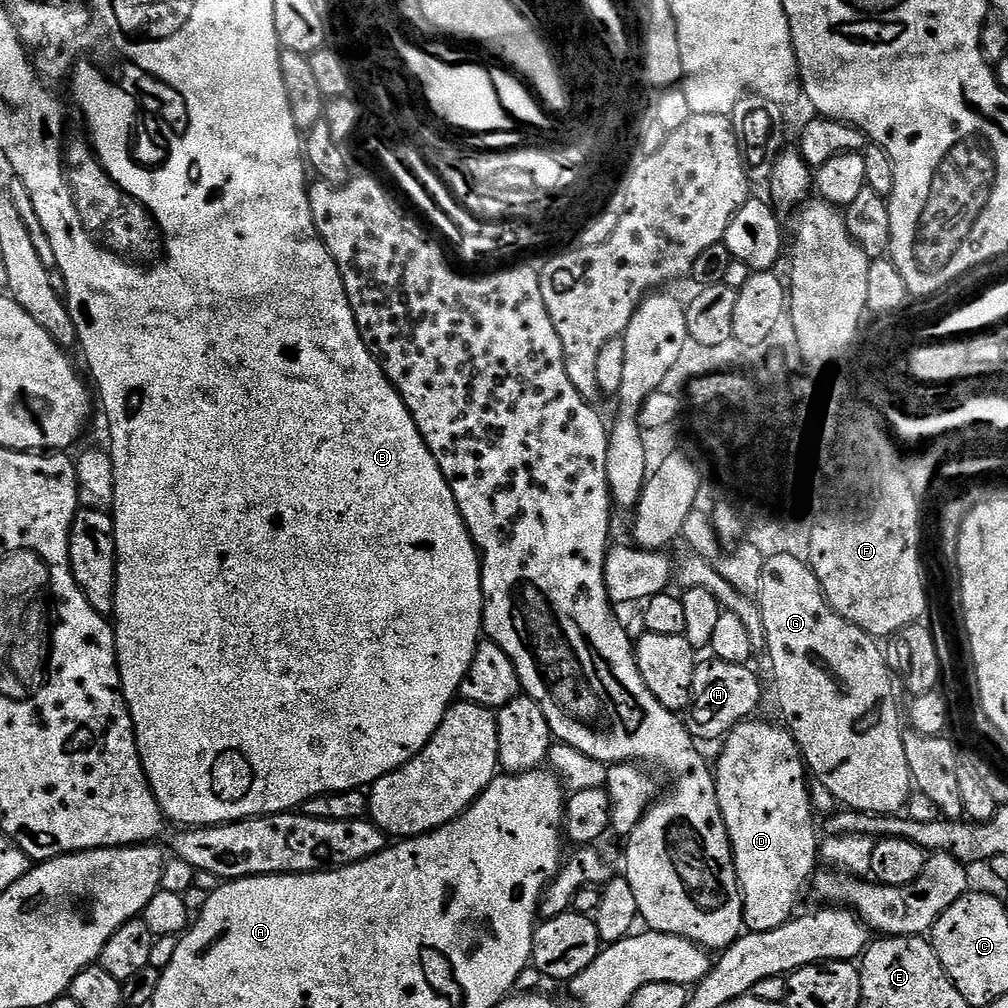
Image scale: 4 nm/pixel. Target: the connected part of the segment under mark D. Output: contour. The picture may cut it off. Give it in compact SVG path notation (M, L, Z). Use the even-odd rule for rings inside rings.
M754 721L737 724L725 737L720 761L714 764L714 779L718 806L722 810L728 840L732 843L736 877L744 899L744 927L748 932L765 932L793 919L804 887L807 884L809 887L818 871L818 838L816 840L816 824L812 821L810 780L793 736L781 725Z

